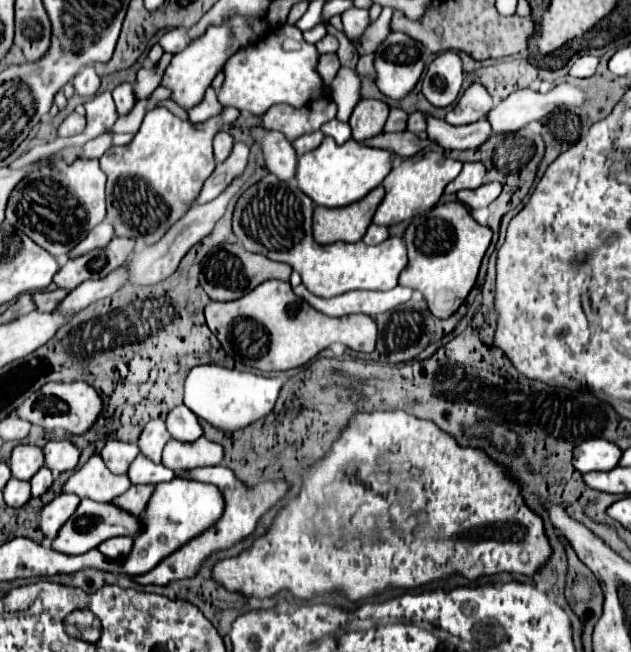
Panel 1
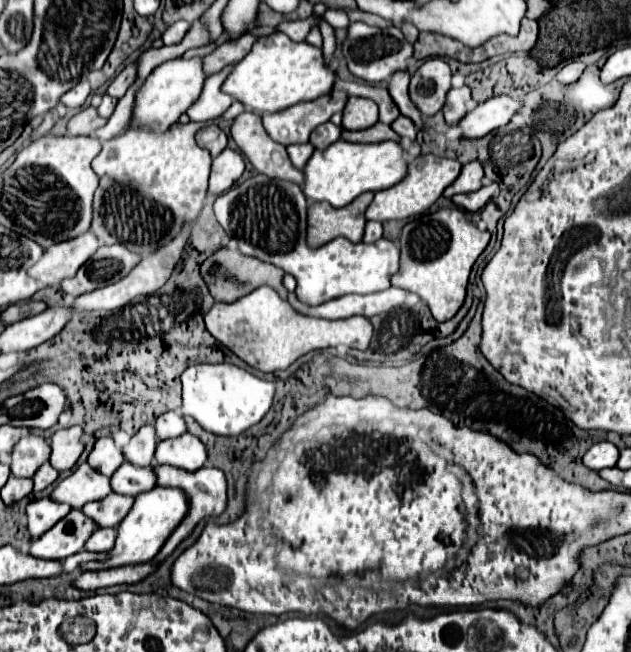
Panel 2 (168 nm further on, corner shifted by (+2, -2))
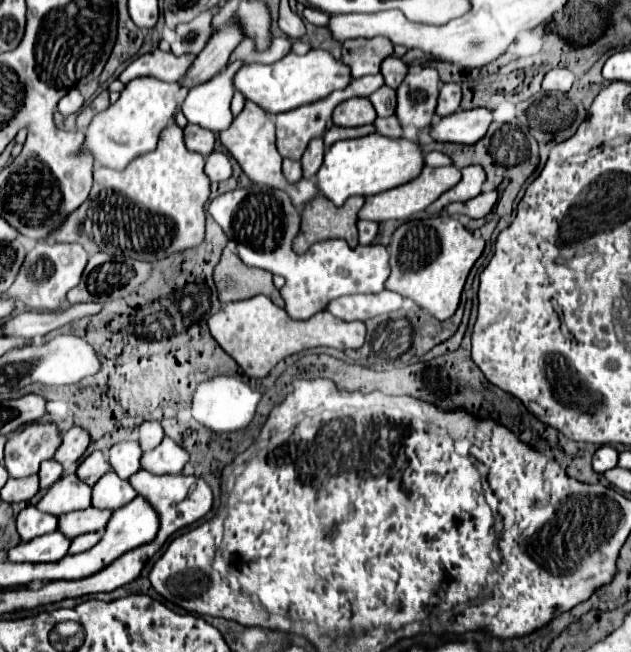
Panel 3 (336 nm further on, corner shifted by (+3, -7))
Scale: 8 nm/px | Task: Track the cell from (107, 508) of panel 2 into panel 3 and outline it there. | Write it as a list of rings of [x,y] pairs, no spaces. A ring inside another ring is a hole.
[[[93,506],[73,514],[63,514],[59,516],[59,532],[63,532],[67,538],[75,538],[87,532],[105,532],[111,514],[113,510],[97,510]]]

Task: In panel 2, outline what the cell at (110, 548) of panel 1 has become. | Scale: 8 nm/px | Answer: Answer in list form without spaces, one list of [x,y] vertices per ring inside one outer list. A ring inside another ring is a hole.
[[[96,529],[90,535],[90,541],[86,541],[86,551],[106,551],[110,545],[114,545],[116,529]]]

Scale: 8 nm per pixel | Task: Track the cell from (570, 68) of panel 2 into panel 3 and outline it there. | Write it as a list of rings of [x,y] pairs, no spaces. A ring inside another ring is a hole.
[[[567,68],[561,70],[549,70],[543,80],[543,90],[557,90],[557,92],[569,92],[575,82],[575,74]]]

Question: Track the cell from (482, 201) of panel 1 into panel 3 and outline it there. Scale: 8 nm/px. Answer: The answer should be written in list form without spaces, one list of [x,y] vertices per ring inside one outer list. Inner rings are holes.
[[[493,190],[493,192],[483,192],[483,194],[463,202],[463,204],[455,204],[453,210],[461,212],[461,214],[467,214],[469,218],[483,218],[485,214],[491,212],[495,202],[497,202],[497,192]]]

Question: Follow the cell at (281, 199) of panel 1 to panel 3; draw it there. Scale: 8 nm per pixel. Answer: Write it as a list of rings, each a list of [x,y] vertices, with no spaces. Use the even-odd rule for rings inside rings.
[[[261,184],[237,188],[211,200],[209,214],[225,230],[227,238],[237,244],[237,254],[247,266],[265,268],[287,280],[281,288],[281,296],[285,300],[285,310],[293,320],[311,318],[339,296],[381,292],[389,278],[389,252],[381,244],[349,248],[343,240],[323,240],[313,244],[309,252],[301,256],[295,254],[293,238],[299,234],[301,216],[289,194],[283,190]]]

